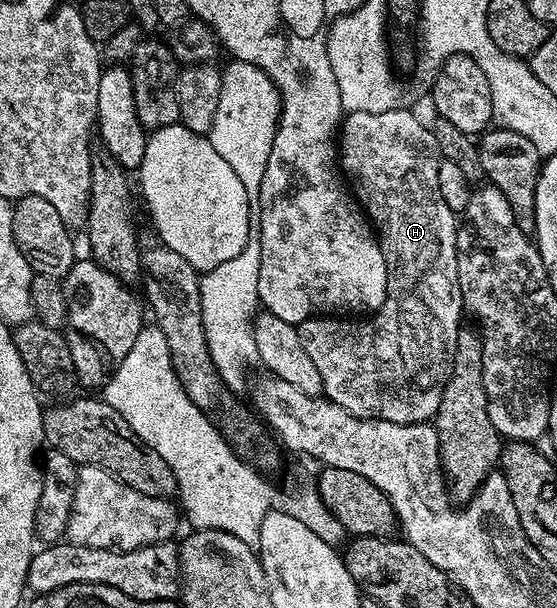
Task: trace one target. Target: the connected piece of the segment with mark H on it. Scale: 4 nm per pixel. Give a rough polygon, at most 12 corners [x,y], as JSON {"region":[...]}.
{"region":[[408,107],[343,118],[388,294],[299,325],[350,415],[435,418],[462,328],[457,214]]}

